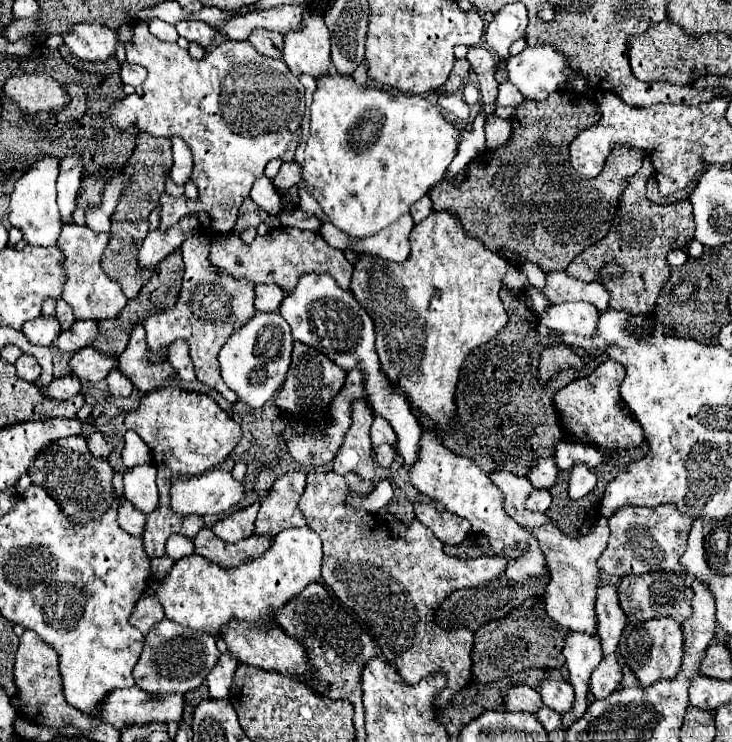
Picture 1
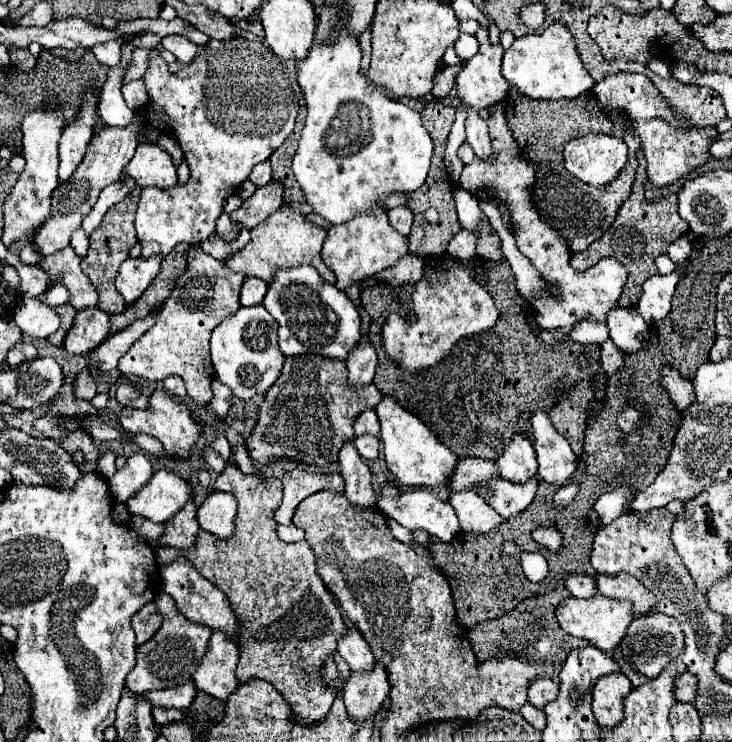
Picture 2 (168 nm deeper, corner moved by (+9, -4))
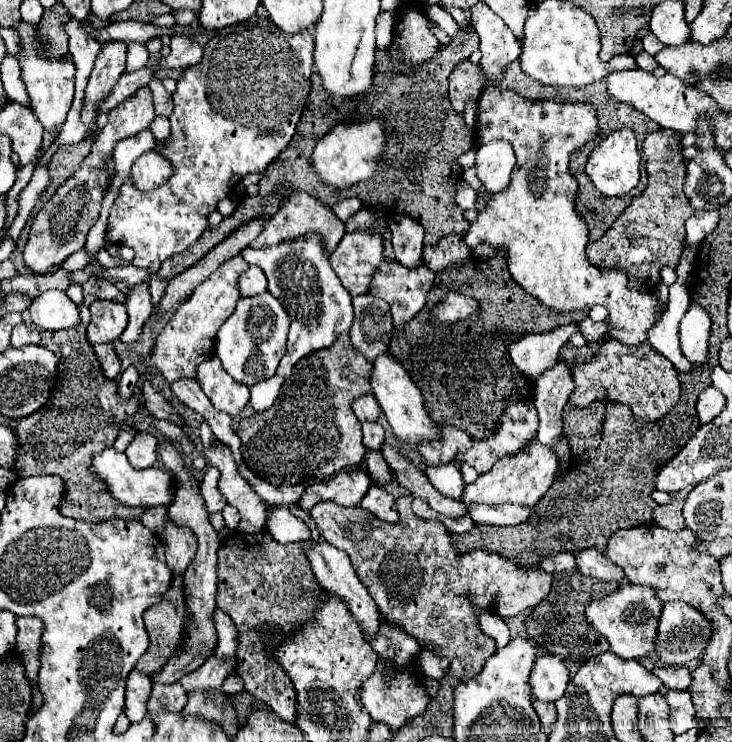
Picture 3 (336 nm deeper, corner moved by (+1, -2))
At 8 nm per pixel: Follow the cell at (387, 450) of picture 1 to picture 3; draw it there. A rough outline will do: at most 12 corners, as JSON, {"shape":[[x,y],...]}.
{"shape":[[362,423],[364,447],[380,451],[384,429],[380,423]]}

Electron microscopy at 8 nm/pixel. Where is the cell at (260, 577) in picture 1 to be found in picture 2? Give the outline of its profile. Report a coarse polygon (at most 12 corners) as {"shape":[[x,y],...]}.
{"shape":[[280,525],[280,539],[295,543],[304,539],[296,525]]}

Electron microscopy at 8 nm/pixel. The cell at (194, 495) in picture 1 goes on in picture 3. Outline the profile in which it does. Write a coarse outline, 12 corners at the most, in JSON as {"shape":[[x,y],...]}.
{"shape":[[98,453],[92,471],[128,507],[168,507],[176,489],[160,467],[134,471],[124,453]]}

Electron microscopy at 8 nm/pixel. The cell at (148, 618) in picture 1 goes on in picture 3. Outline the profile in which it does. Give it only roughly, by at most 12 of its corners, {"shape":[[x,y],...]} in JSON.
{"shape":[[175,577],[162,601],[144,611],[150,637],[136,663],[156,673],[180,647],[186,617],[182,583]]}

